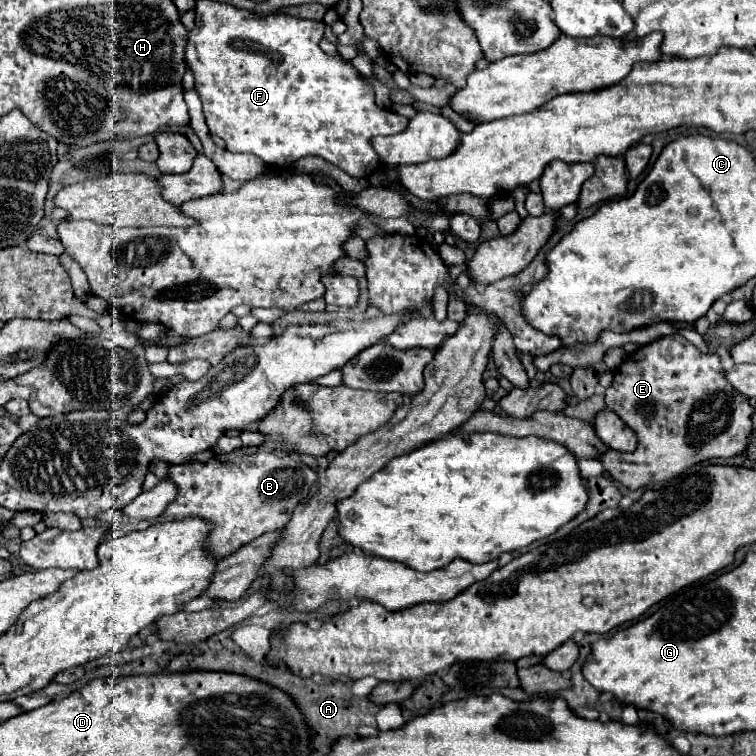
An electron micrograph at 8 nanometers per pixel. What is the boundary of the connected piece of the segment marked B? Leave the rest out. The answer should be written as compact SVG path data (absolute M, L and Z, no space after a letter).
M266 442L262 446L242 446L232 454L212 456L202 464L194 460L188 464L170 466L164 480L176 486L178 496L166 506L158 520L148 520L148 524L190 516L208 520L214 524L214 528L210 530L206 544L216 558L224 558L232 554L236 546L244 546L244 542L250 542L252 538L282 528L292 516L296 504L308 496L316 474L294 454L284 458L274 456L272 446L276 446L276 442Z

